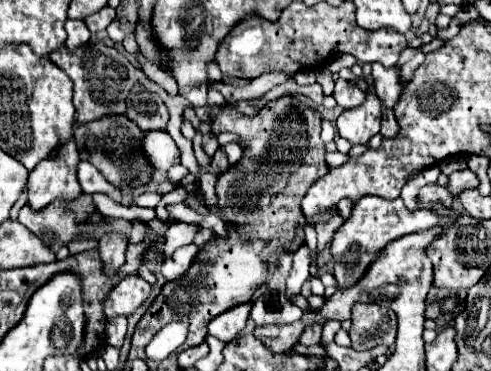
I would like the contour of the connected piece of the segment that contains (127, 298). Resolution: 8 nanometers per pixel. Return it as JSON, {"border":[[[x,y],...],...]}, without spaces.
{"border":[[[127,275],[105,299],[105,317],[131,315],[147,297],[151,285],[141,275]]]}

